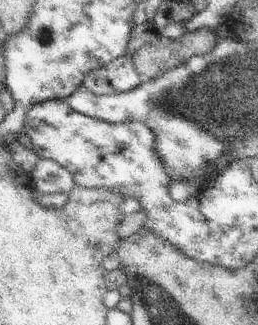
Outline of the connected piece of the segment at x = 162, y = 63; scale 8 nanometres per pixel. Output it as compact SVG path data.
M201 29L187 33L183 40L171 40L159 33L135 54L133 64L142 79L160 79L194 56L209 54L218 43L218 31Z

